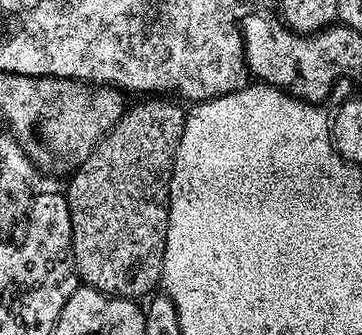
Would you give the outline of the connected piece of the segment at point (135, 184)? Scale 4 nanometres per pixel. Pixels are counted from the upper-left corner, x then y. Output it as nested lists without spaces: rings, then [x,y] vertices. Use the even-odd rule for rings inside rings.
[[[152,95],[138,101],[133,109],[132,106],[125,108],[116,126],[92,148],[92,154],[76,166],[71,174],[72,182],[66,188],[74,259],[81,282],[113,297],[129,299],[140,299],[143,293],[151,294],[151,289],[160,285],[168,230],[170,179],[186,116],[183,104],[164,95]]]

